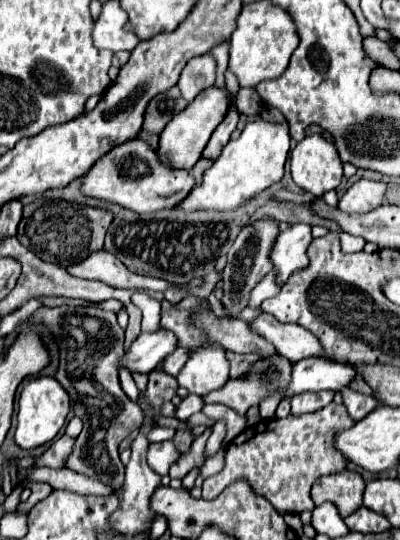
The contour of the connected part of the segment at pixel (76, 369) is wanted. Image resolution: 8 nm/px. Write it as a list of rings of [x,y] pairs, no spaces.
[[[58,306],[40,308],[32,318],[36,322],[46,322],[54,334],[60,348],[56,380],[66,388],[74,404],[74,414],[84,422],[84,430],[76,438],[72,454],[66,458],[64,466],[90,478],[98,478],[120,492],[124,484],[124,464],[118,458],[118,444],[144,424],[144,414],[120,388],[116,364],[124,352],[124,330],[118,326],[116,314],[98,308]]]

